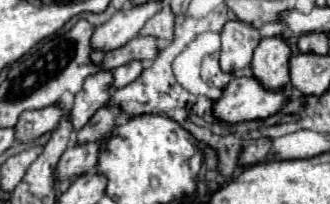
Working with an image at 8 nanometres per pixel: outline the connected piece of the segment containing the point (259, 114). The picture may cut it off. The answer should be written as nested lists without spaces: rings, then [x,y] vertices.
[[[232,76],[222,96],[214,100],[214,116],[226,124],[262,120],[276,114],[284,104],[284,92],[266,92],[254,76]]]

